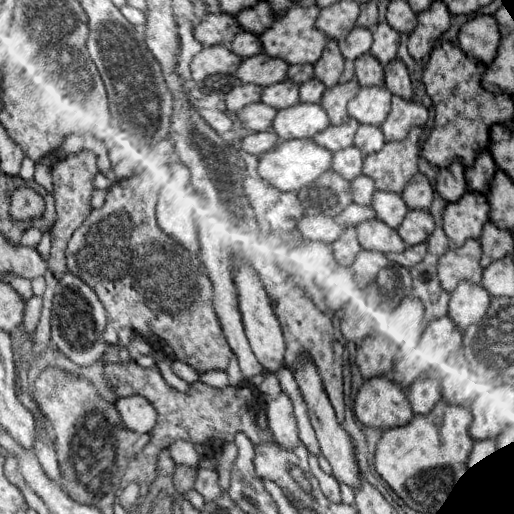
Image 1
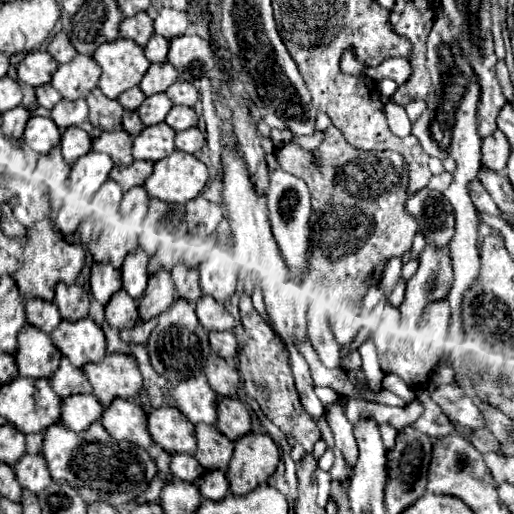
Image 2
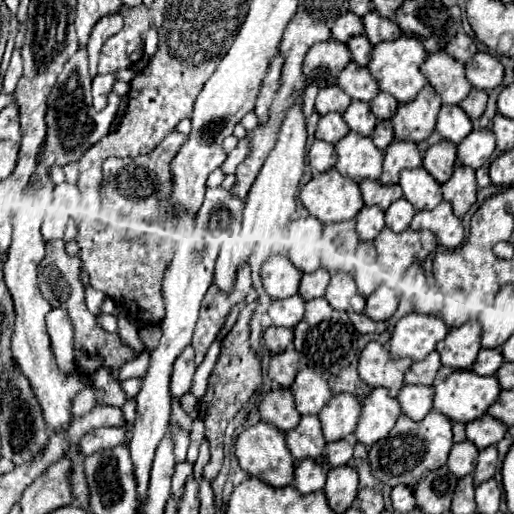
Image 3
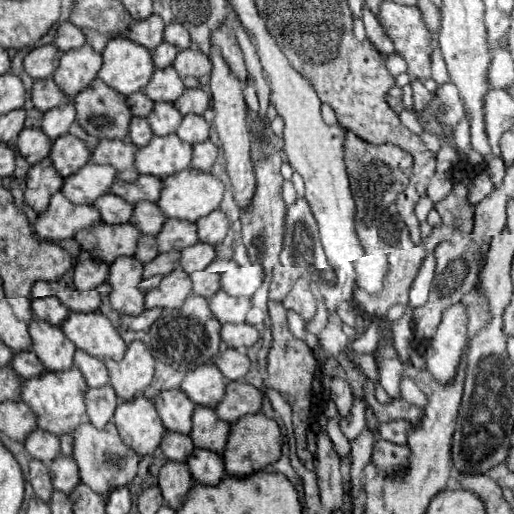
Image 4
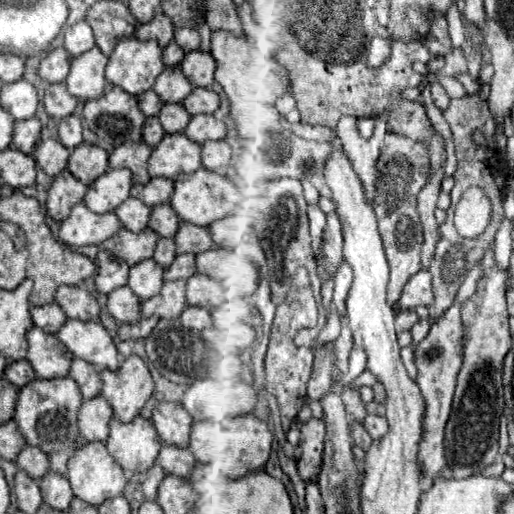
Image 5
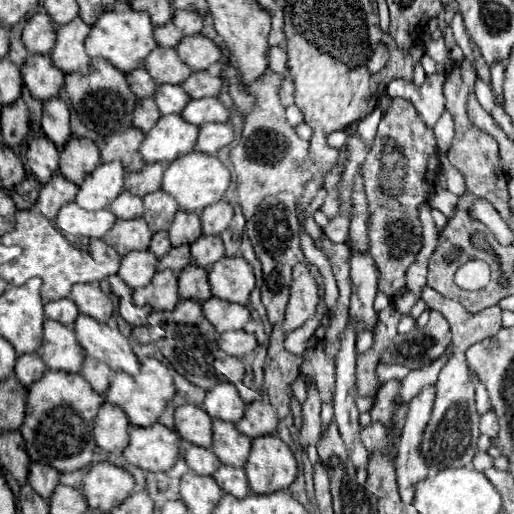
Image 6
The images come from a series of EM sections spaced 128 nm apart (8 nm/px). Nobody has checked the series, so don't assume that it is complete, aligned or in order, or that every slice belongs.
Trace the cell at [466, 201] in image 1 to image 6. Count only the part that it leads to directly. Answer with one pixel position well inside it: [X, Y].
[103, 342]

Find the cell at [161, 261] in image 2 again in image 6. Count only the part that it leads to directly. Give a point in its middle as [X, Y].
[177, 260]

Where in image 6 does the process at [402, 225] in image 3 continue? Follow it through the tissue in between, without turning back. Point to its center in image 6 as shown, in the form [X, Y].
[126, 207]

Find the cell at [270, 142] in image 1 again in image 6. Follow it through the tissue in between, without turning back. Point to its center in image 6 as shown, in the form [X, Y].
[212, 137]

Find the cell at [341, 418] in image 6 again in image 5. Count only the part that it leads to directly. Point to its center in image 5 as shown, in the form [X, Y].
[362, 437]

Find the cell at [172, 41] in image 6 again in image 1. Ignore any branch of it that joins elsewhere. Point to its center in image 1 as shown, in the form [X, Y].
[246, 44]

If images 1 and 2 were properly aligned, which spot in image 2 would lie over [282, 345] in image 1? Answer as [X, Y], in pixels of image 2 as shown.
[286, 352]

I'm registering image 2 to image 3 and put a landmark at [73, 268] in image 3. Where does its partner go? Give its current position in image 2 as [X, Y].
[419, 263]

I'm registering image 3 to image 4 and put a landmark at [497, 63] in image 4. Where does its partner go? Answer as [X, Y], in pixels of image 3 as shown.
[22, 58]

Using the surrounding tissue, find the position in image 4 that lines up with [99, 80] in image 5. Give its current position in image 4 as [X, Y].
[93, 73]

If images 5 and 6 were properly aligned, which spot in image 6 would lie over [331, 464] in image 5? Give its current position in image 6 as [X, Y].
[344, 487]

